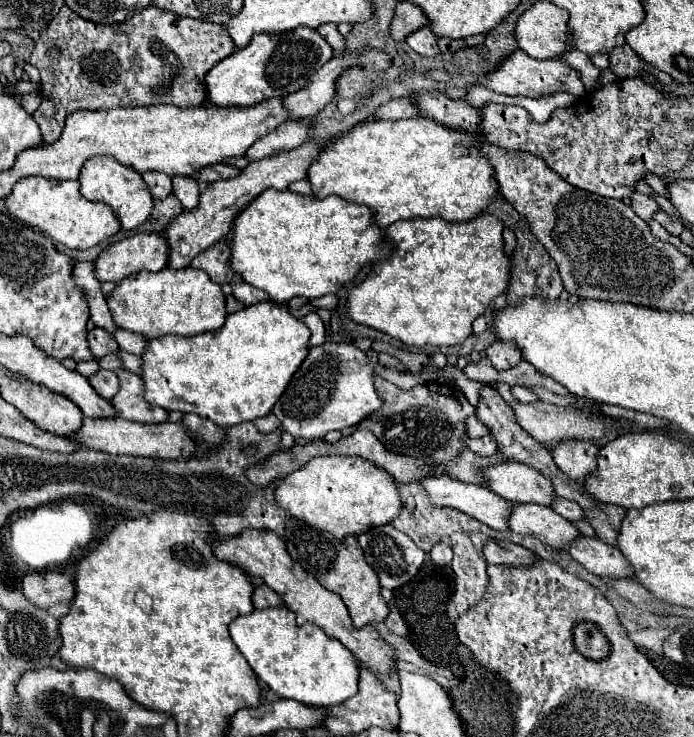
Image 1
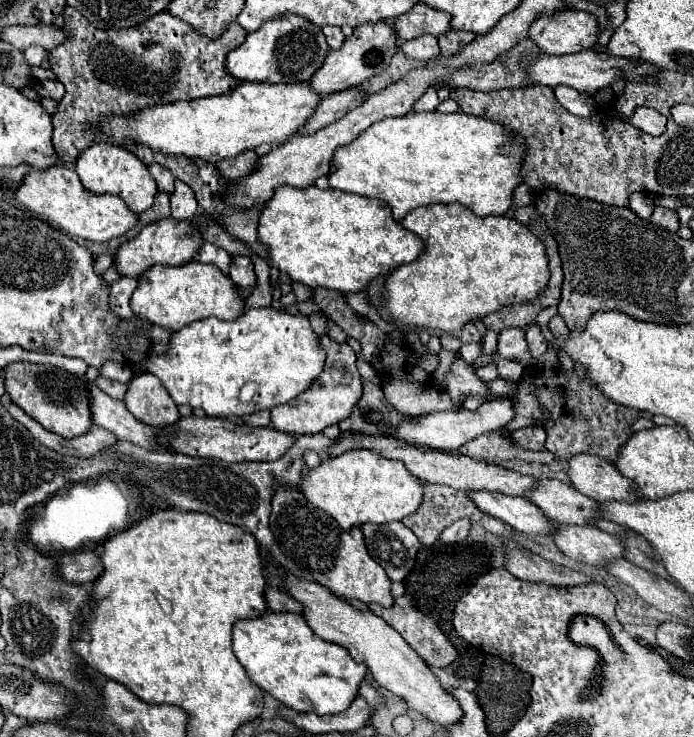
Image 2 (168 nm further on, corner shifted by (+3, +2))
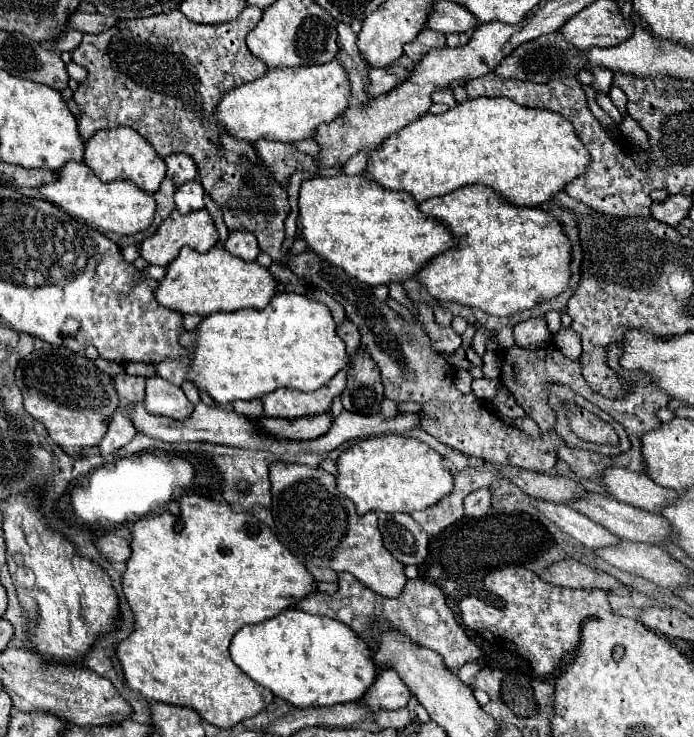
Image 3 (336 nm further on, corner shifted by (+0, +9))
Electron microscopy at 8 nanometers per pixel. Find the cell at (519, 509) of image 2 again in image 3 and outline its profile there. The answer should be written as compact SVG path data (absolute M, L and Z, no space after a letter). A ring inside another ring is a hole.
M533 500L533 504L549 518L553 520L561 530L565 530L569 536L577 538L581 544L589 548L607 548L619 544L619 536L607 532L605 526L589 520L583 514L577 514L567 504L555 504L555 502L545 502L545 500Z

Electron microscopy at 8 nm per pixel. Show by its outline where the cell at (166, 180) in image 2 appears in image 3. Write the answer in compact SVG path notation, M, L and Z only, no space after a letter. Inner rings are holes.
M171 154L165 158L167 162L167 178L175 182L175 186L181 186L183 182L197 178L197 166L187 154Z

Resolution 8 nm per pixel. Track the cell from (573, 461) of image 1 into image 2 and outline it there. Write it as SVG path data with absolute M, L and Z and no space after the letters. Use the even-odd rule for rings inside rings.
M578 453L568 461L570 483L590 499L604 501L638 501L634 495L634 483L618 473L618 469L598 455Z

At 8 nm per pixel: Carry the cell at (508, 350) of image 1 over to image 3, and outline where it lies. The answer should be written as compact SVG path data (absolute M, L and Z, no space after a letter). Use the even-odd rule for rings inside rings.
M543 316L537 318L529 318L525 322L519 322L515 326L515 344L519 344L521 348L543 348L551 342L553 334L547 328L547 320Z

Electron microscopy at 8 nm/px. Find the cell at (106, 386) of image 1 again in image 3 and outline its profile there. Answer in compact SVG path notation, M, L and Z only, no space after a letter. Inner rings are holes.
M119 374L115 378L115 390L123 398L123 402L143 402L145 400L145 378Z

